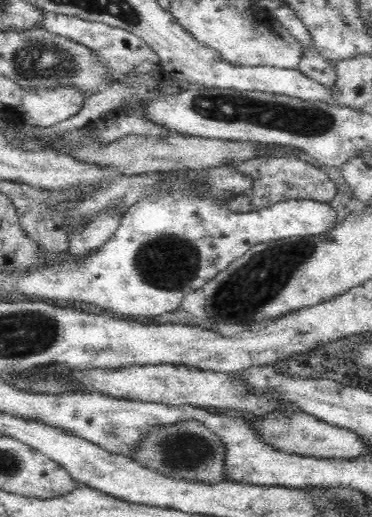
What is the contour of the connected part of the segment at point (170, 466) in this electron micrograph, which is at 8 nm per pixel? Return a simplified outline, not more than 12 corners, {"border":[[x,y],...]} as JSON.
{"border":[[194,421],[155,431],[135,461],[225,481],[225,449]]}

